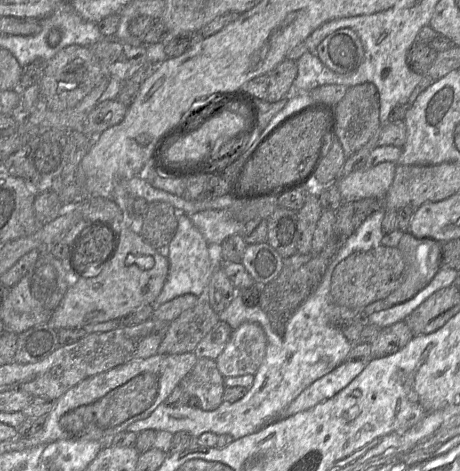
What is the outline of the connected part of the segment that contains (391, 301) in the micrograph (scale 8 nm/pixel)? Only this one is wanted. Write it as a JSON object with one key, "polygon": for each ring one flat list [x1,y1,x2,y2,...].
{"polygon":[[396,230,385,234,382,244,389,247,396,247,401,251,406,264,404,278,399,287,397,287,397,289,389,296,365,307,362,311,364,316,369,316,374,312,391,308,397,304,401,304,412,299,418,292,429,284,441,266,442,244,436,240,429,238,416,238,409,232]]}

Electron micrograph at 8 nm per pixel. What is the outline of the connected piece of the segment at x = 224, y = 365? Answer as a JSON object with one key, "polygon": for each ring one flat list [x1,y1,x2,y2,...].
{"polygon":[[244,322,232,330,224,350,215,360,217,369,223,377,254,375,265,357,266,348,264,329,257,323]]}

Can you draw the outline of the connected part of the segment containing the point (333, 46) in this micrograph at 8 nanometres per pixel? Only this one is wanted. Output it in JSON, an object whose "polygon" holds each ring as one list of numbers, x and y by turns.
{"polygon":[[339,29,317,46,316,54,329,69,340,74,356,71,365,58,361,39,351,29]]}

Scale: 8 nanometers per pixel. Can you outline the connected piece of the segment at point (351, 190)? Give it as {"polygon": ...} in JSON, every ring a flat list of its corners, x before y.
{"polygon":[[382,162,341,176,336,185,343,203,361,199,383,199,395,176,396,164]]}

